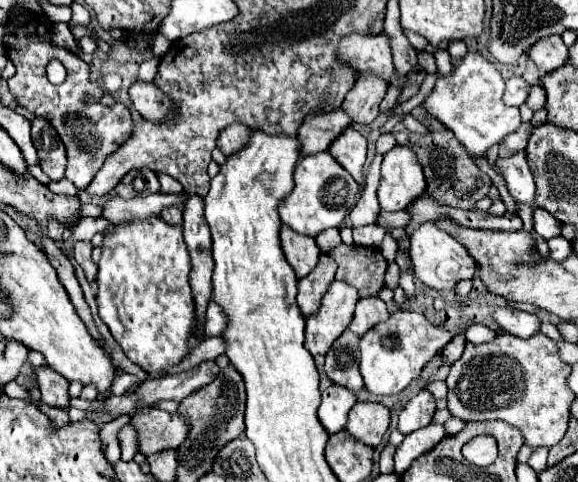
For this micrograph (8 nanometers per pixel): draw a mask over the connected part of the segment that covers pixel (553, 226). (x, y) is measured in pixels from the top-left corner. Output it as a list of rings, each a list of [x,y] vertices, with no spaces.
[[[537,207],[533,211],[533,231],[537,235],[541,235],[541,237],[551,239],[551,237],[555,237],[555,235],[561,233],[561,223],[553,215],[549,215],[545,209]]]

